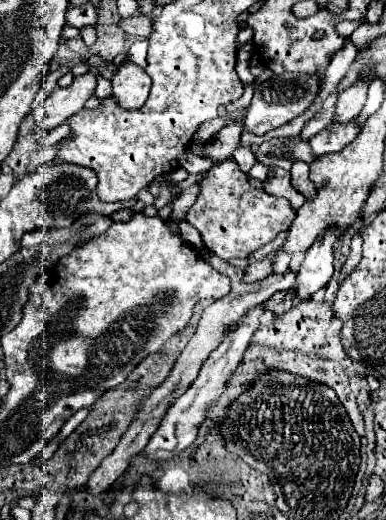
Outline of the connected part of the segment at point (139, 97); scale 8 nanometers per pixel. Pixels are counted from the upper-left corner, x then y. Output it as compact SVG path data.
M126 59L112 77L112 93L118 99L118 103L126 109L142 107L150 93L150 85L152 79L148 77L148 73L130 59Z

